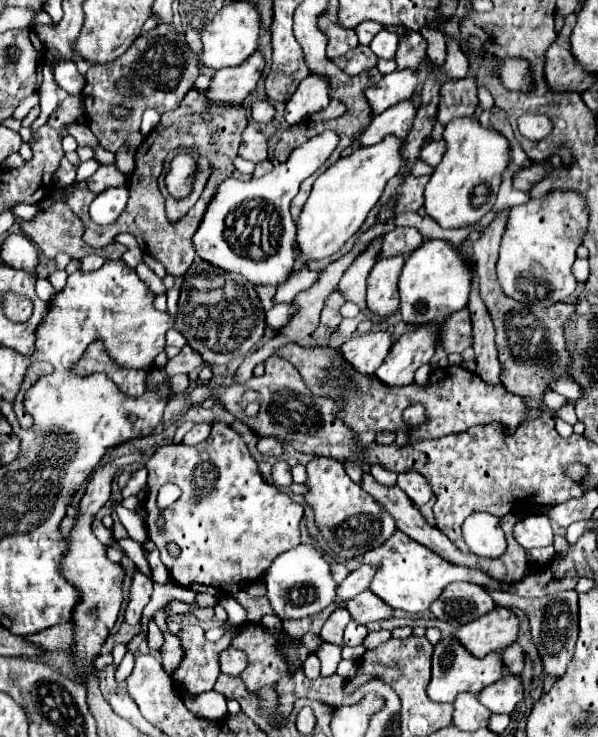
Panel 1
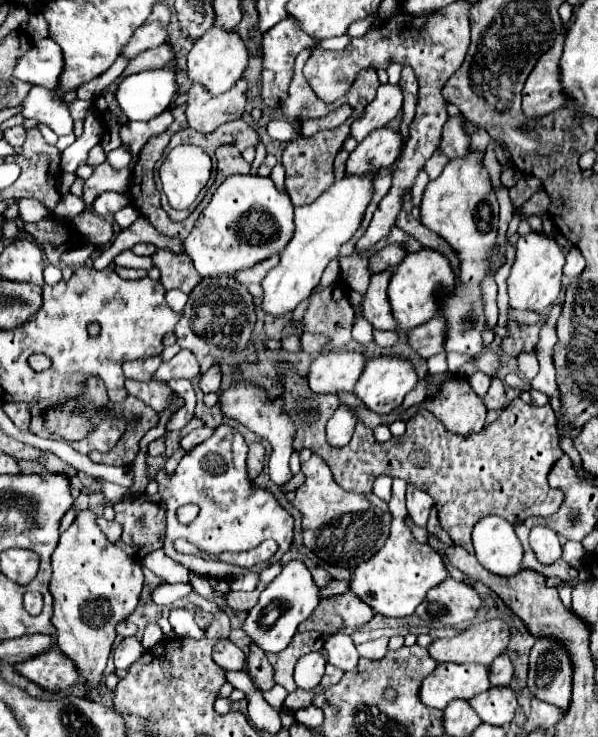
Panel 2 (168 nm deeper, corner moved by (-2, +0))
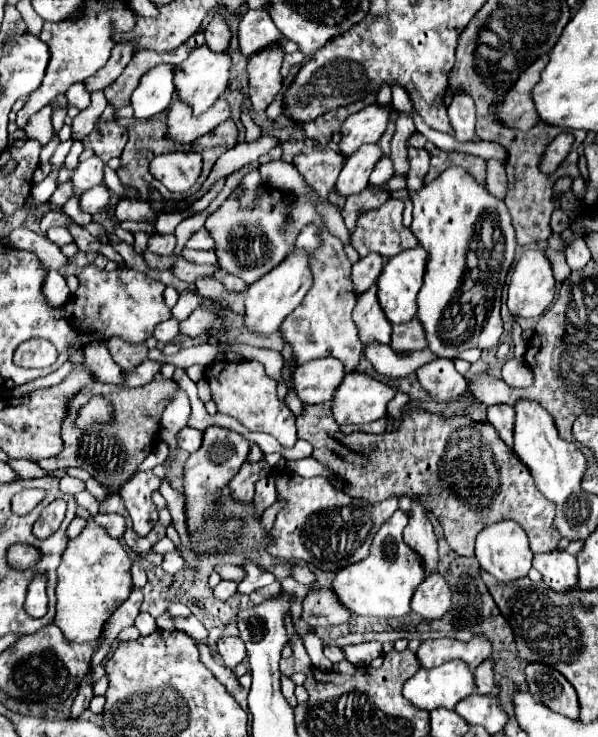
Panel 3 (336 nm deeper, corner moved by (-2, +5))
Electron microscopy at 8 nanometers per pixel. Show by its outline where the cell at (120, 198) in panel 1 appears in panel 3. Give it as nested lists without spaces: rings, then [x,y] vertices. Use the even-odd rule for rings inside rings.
[[[96,185],[96,187],[88,189],[88,191],[84,191],[82,197],[80,197],[80,207],[84,211],[88,211],[90,215],[102,211],[108,203],[110,203],[110,191],[104,185]]]

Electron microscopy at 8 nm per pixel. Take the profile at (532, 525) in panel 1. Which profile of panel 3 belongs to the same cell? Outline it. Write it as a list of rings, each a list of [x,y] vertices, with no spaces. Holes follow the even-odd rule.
[[[552,549],[534,555],[534,569],[538,569],[544,577],[544,585],[562,593],[572,589],[578,583],[578,567],[576,557],[572,557],[564,549]]]

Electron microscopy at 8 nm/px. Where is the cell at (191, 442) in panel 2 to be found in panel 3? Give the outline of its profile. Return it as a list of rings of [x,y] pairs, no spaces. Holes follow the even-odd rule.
[[[184,427],[180,433],[178,433],[178,447],[188,451],[188,453],[194,453],[202,443],[202,431],[198,429],[192,429],[192,427]]]

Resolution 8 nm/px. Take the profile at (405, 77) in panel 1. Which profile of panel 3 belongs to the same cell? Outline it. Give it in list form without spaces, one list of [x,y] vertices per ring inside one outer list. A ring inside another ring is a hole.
[[[372,103],[360,109],[358,113],[350,115],[342,123],[342,131],[340,131],[342,133],[342,141],[340,141],[342,155],[352,155],[364,143],[376,143],[386,131],[390,113],[392,113],[392,103],[386,103],[386,105]]]

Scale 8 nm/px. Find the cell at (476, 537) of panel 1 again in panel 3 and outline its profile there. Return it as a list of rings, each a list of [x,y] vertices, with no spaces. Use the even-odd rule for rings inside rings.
[[[510,519],[484,527],[484,531],[480,531],[480,535],[476,537],[476,559],[480,561],[480,567],[494,575],[500,583],[510,583],[526,577],[532,567],[532,555],[534,553],[528,547],[528,537],[524,529]]]

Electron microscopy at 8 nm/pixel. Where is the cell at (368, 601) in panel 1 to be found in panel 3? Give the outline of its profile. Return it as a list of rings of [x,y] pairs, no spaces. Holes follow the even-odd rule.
[[[314,589],[302,601],[302,619],[310,627],[330,627],[348,623],[352,619],[352,611],[336,599],[332,589]]]

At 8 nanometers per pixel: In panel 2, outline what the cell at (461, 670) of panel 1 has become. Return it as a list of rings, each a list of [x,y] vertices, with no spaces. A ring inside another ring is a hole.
[[[438,664],[436,670],[424,678],[422,686],[420,686],[420,700],[430,706],[430,708],[438,708],[444,710],[444,706],[452,700],[470,700],[472,696],[488,690],[488,668],[484,668],[482,664]]]

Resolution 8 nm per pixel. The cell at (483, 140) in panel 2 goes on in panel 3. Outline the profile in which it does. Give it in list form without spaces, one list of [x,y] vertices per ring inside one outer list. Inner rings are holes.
[[[488,159],[488,177],[486,177],[486,187],[492,195],[498,199],[506,197],[506,171],[504,171],[504,161],[498,159]]]

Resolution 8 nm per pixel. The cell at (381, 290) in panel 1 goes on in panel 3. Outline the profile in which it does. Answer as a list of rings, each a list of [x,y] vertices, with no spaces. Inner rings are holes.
[[[372,285],[366,293],[358,297],[352,319],[360,331],[362,343],[368,343],[368,341],[390,343],[392,323],[388,323],[388,319],[380,315],[380,303],[376,303],[376,285]]]

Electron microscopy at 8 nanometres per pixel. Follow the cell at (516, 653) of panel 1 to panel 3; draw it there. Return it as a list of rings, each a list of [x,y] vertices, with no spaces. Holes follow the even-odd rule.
[[[486,659],[486,661],[474,671],[474,677],[476,677],[476,691],[480,691],[482,695],[492,693],[492,689],[496,687],[496,681],[494,681],[494,663],[492,663],[492,659]]]

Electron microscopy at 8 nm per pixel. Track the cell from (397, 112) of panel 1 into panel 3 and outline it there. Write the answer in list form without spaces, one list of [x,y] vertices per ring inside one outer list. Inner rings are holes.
[[[370,143],[360,147],[360,151],[352,153],[346,159],[344,169],[336,181],[336,191],[344,197],[350,197],[354,193],[360,193],[364,187],[368,187],[368,177],[376,167],[376,163],[382,159],[382,155],[384,155],[382,149]]]

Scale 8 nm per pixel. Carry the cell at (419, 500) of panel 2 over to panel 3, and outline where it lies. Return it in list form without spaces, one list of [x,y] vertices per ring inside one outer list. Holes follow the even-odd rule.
[[[418,497],[412,499],[412,511],[410,511],[410,521],[404,529],[404,541],[422,557],[426,571],[432,573],[438,563],[438,553],[436,553],[438,543],[432,523],[426,515],[426,509]]]

